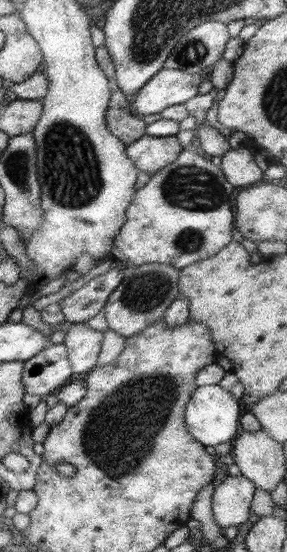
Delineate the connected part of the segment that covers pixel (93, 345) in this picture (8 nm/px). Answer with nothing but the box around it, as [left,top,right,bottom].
[64,323,102,374]

